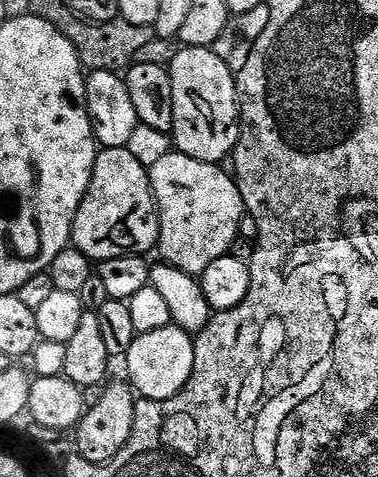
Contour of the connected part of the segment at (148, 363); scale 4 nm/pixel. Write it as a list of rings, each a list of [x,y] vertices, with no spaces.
[[[178,325],[157,328],[154,332],[137,334],[126,348],[128,354],[127,381],[141,399],[150,402],[165,402],[184,390],[184,385],[192,381],[194,356],[198,349],[193,335]]]

